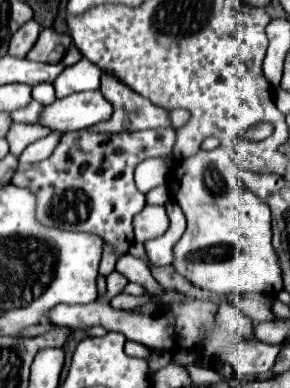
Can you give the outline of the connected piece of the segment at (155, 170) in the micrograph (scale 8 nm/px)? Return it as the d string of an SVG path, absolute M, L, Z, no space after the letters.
M150 158L144 160L136 166L136 186L140 188L140 192L150 192L152 188L160 186L166 182L166 174L168 174L168 166L162 158Z

